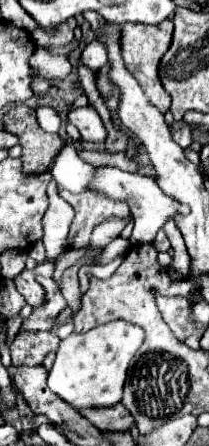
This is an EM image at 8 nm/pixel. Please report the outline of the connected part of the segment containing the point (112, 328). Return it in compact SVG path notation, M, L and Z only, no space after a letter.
M111 321L87 333L71 333L61 339L57 359L49 371L49 387L73 409L113 407L123 397L127 367L143 343L143 329L127 321Z

